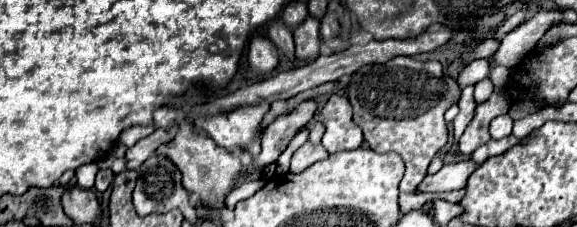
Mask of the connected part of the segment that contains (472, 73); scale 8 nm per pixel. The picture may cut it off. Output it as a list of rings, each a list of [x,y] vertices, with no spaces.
[[[486,58],[482,60],[474,60],[464,68],[459,75],[457,82],[461,90],[468,85],[476,84],[485,79],[489,73],[489,62]]]

